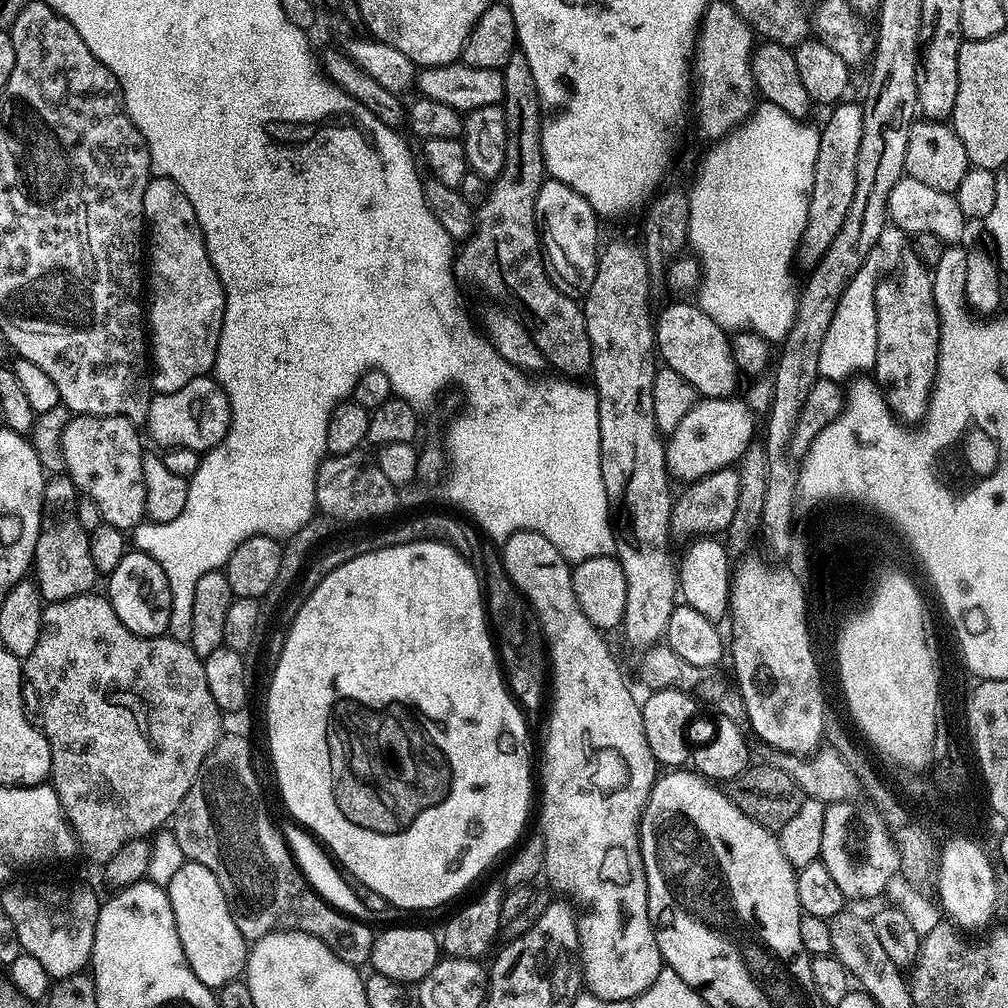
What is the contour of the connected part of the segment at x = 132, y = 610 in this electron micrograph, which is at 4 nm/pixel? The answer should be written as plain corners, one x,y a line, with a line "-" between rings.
129,550
125,552
122,562
107,577
108,601
114,606
114,614
130,630
139,636
163,636
167,633
170,622
170,582
166,582
166,574
162,574
162,566
154,562
154,558
146,552

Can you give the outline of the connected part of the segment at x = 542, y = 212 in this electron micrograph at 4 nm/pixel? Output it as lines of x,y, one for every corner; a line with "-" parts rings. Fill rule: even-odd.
545,179
536,199
536,222
540,233
542,251
546,257
548,274
562,290
562,294
583,298
590,290
596,273
600,232
596,229
596,211
570,186
560,180

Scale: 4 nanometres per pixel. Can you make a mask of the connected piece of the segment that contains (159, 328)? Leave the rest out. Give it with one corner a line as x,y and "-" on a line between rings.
168,176
149,179
144,195
146,225
146,328
150,333
150,379
153,393
182,390
186,382
209,375
218,354
216,316
224,316
224,287
210,262
204,231
198,226
190,198

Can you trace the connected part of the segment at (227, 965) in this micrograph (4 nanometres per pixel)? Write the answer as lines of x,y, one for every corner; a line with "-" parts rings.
185,862
178,874
170,878
166,891
174,910
178,938
182,942
186,962
190,970
194,970
194,978
213,990
237,979
245,971
250,944
234,922
232,907
226,894
222,894
222,886
218,886
218,878
214,878
206,866

